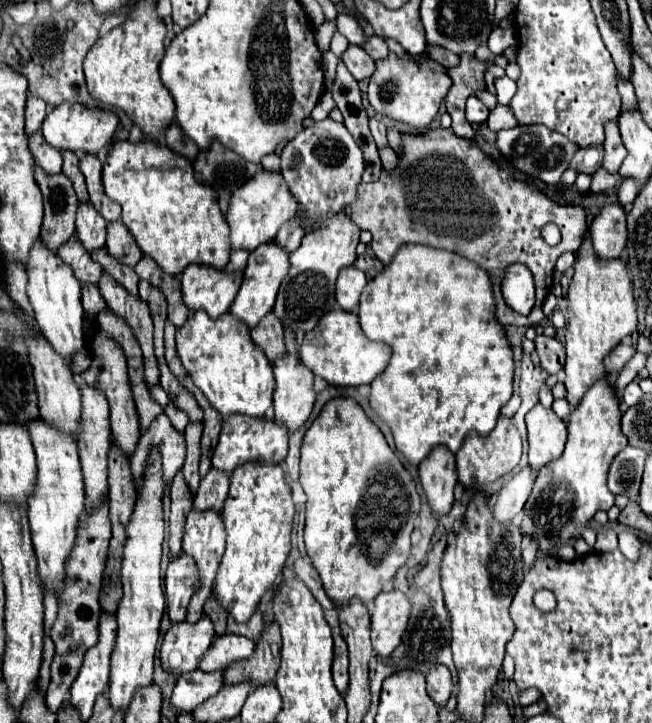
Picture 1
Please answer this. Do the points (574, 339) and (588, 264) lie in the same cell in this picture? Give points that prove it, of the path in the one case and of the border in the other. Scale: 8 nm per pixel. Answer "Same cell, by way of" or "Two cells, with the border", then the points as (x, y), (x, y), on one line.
Same cell, by way of (583, 282)

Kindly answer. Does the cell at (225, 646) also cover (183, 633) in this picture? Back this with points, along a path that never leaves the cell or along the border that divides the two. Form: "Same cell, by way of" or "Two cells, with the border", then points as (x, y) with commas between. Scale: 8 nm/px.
Two cells, with the border (199, 669), (199, 664), (201, 663), (201, 660), (203, 659), (204, 655), (209, 651), (209, 648), (212, 646), (212, 643), (214, 642), (214, 639)

